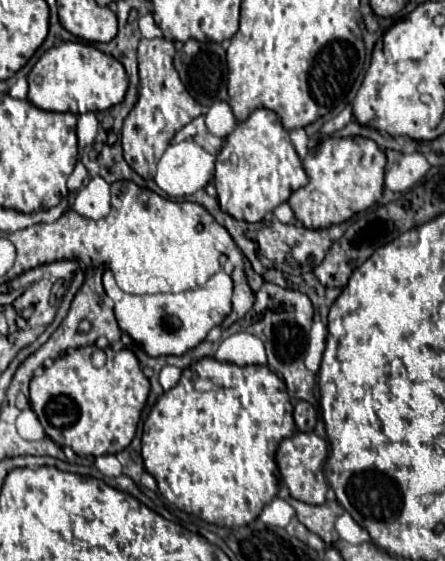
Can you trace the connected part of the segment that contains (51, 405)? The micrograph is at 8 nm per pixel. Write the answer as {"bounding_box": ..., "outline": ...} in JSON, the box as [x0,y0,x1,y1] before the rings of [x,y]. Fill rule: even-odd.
{"bounding_box":[29,346,149,456],"outline":[[[85,346],[55,360],[51,368],[35,372],[29,384],[29,404],[45,434],[59,446],[73,448],[79,456],[105,456],[127,448],[149,396],[149,380],[141,372],[135,354],[127,348],[119,352],[105,350],[107,364],[103,368],[91,364],[93,346]]]}

